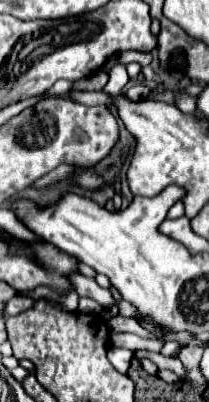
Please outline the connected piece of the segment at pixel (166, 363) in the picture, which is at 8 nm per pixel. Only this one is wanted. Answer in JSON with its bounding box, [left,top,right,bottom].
[132,350,186,380]

